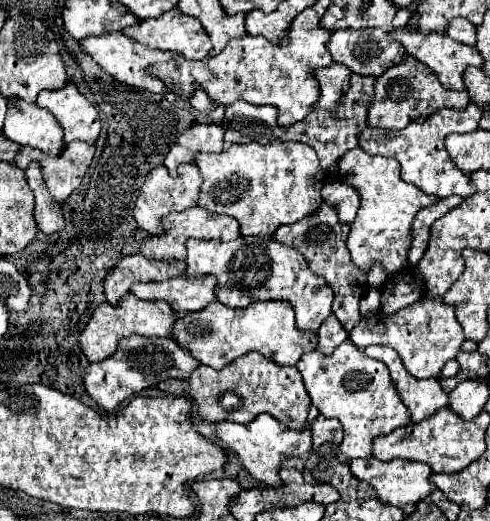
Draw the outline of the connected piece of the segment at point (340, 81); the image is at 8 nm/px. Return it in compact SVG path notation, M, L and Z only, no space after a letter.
M333 62L329 67L317 68L314 77L320 85L320 97L314 109L328 109L334 113L342 95L350 89L352 71L340 63Z

